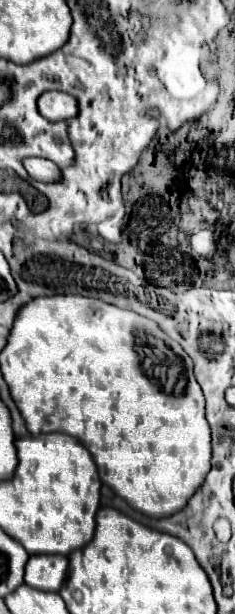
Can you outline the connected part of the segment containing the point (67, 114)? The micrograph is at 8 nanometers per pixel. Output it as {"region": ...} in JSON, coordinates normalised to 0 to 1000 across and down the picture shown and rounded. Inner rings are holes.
{"region":[[[191,148],[157,161],[157,171],[166,171],[166,184],[200,197],[285,197],[336,187],[328,161],[268,148]]]}

